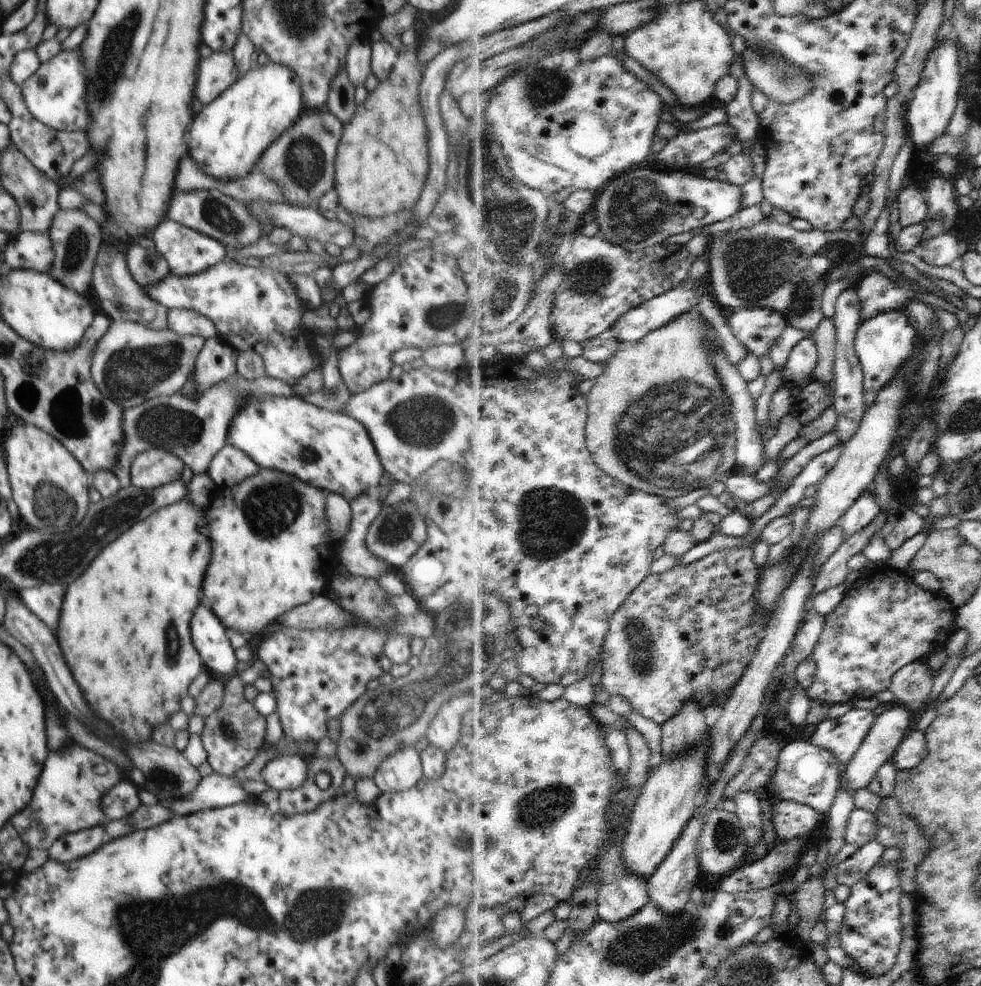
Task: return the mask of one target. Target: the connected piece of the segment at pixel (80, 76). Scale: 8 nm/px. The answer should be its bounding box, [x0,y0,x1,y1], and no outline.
[21,48,90,132]

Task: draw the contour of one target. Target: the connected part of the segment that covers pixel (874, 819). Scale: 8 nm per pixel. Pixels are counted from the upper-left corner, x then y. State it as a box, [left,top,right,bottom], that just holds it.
[846,808,880,847]

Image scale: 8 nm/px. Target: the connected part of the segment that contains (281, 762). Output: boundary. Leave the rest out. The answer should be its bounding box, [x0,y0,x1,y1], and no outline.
[261,756,308,790]

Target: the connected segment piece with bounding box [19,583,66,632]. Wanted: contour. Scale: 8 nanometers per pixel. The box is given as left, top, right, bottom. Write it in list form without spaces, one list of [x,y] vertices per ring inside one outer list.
[[[58,583],[33,586],[19,591],[20,600],[32,614],[36,614],[52,632],[55,632],[58,628],[65,589]]]

